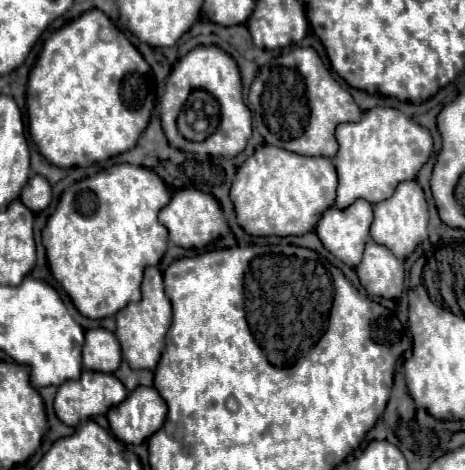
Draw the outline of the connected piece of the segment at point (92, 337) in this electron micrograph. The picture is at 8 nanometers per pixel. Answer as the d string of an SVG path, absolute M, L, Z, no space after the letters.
M102 327L86 331L86 343L82 349L84 369L92 369L100 373L114 373L120 361L122 361L120 343L116 341L114 333Z

